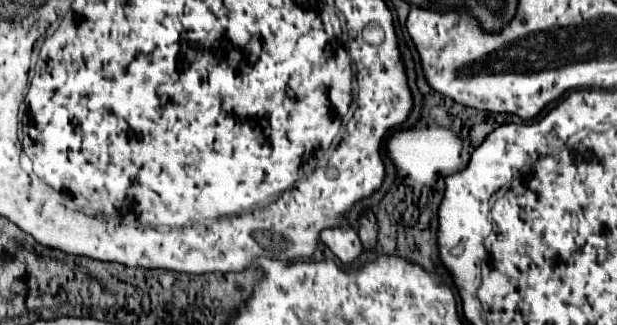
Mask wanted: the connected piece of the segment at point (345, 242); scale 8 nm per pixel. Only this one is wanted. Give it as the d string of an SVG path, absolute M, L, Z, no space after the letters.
M343 225L341 229L327 229L321 233L321 241L339 257L341 263L351 265L363 251L363 245L353 229Z

